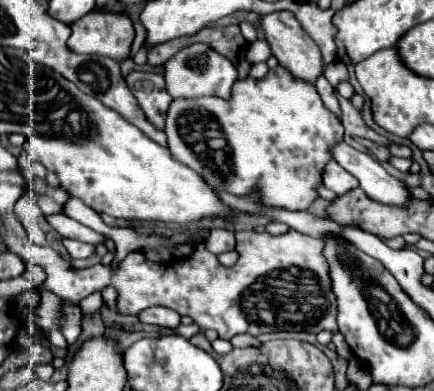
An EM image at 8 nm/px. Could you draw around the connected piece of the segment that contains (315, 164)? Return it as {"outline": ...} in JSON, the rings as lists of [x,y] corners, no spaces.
{"outline":[[[281,65],[269,69],[263,79],[253,79],[249,75],[245,79],[237,79],[229,99],[173,99],[167,111],[165,133],[173,157],[201,173],[201,177],[205,177],[213,189],[225,189],[241,195],[257,187],[263,193],[265,205],[297,211],[307,209],[315,199],[319,199],[317,187],[323,183],[325,165],[333,159],[331,149],[343,141],[343,125],[339,117],[329,113],[329,109],[323,105],[315,85],[293,77],[289,69]]]}

